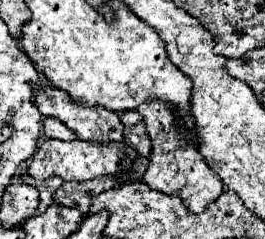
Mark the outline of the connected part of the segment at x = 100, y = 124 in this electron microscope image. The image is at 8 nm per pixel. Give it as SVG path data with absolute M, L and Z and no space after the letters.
M40 88L34 104L38 106L40 114L62 120L80 140L106 142L124 138L124 126L118 114L106 110L104 106L82 106L80 102L74 104L74 100L58 88Z

